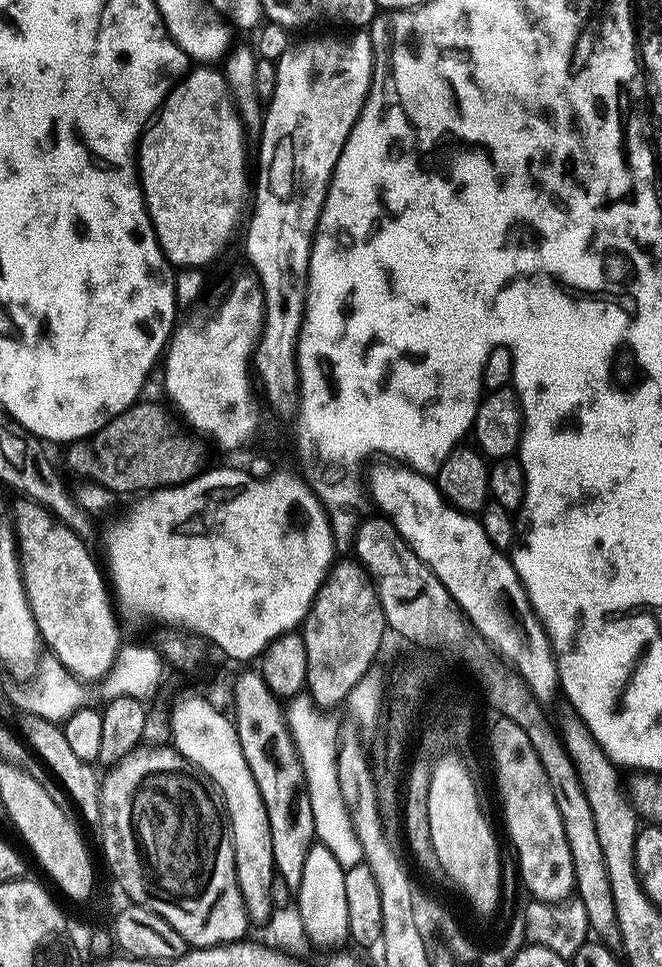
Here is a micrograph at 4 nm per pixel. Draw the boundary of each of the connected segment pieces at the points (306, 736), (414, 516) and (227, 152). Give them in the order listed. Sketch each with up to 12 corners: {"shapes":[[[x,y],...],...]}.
{"shapes":[[[311,699],[287,713],[316,840],[362,863],[338,782],[340,728]],[[407,466],[373,502],[548,702],[556,657],[511,559]],[[196,66],[138,145],[164,258],[203,269],[244,192],[223,71]]]}

